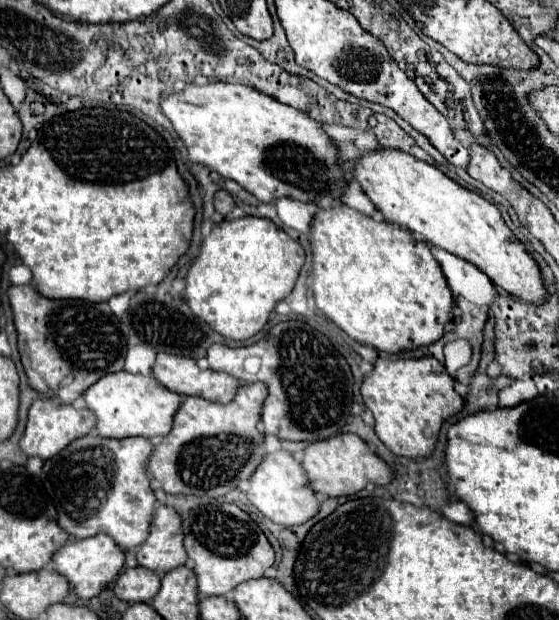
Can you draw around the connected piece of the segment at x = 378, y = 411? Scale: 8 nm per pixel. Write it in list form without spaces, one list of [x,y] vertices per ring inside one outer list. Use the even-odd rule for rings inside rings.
[[[423,357],[423,359],[379,359],[375,363],[373,373],[369,373],[361,385],[361,395],[367,405],[367,409],[373,411],[375,417],[375,433],[383,441],[383,445],[393,451],[399,457],[409,457],[409,459],[425,459],[431,457],[439,439],[439,431],[443,423],[457,415],[463,409],[463,397],[453,389],[455,379],[447,373],[445,365],[439,363],[433,357]]]

